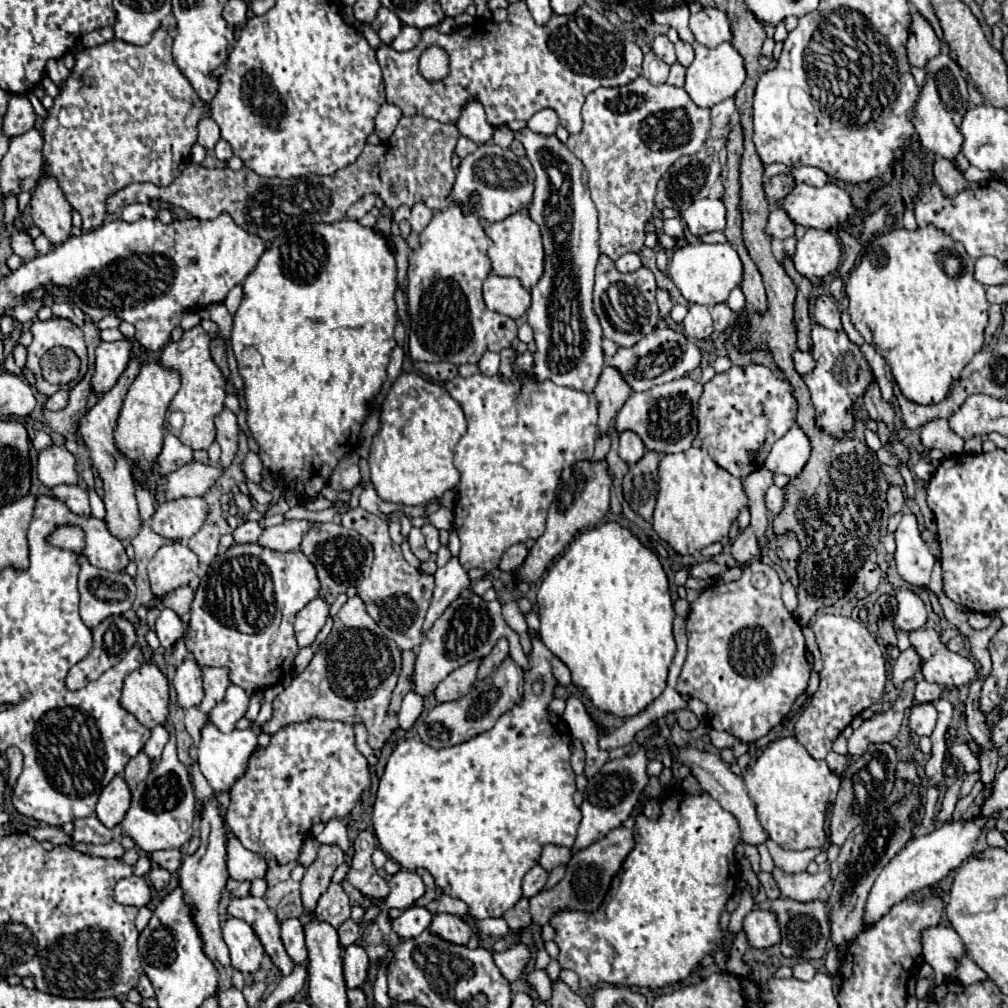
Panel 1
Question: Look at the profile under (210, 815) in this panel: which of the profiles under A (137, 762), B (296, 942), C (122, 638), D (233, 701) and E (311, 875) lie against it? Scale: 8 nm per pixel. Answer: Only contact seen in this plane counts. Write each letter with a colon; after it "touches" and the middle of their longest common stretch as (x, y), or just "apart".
A: apart
B: apart
C: apart
D: apart
E: apart

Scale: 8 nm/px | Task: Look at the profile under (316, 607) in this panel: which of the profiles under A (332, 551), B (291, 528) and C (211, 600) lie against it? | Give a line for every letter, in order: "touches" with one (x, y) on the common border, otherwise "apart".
A: touches (325, 598)
B: apart
C: touches (294, 621)

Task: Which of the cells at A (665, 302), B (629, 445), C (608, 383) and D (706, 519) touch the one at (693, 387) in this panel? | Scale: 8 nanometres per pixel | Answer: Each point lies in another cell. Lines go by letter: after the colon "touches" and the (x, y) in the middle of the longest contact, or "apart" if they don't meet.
A: apart
B: touches (638, 436)
C: touches (620, 408)
D: touches (677, 452)

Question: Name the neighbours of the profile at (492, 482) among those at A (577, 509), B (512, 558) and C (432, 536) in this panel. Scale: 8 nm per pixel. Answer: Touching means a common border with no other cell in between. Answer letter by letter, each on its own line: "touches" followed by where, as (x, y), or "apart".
A: touches (556, 489)
B: touches (506, 550)
C: apart

